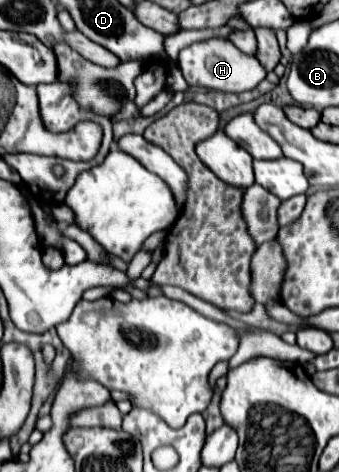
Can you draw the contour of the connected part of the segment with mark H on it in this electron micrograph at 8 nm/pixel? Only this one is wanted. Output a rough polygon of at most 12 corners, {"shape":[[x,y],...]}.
{"shape":[[229,39],[179,53],[189,87],[251,91],[267,75]]}

